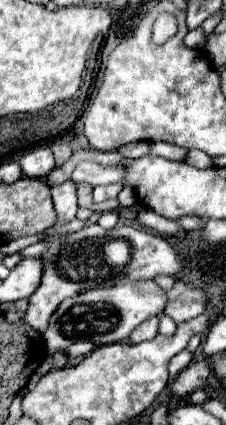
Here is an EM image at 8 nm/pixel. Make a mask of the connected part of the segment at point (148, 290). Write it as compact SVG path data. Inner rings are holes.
M137 280L127 284L117 284L111 288L97 288L81 292L73 298L65 298L49 320L49 328L43 332L47 356L37 370L37 376L53 372L53 354L65 350L73 340L91 340L95 346L111 344L127 338L135 326L147 318L163 312L165 308L165 290L161 290L153 280Z

